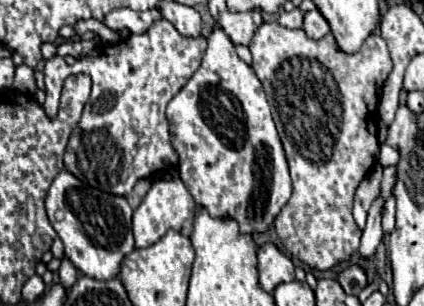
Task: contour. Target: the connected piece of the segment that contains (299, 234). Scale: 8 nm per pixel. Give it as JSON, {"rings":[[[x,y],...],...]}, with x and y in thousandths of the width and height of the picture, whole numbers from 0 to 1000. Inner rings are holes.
{"rings":[[[620,72],[620,85],[606,92],[587,163],[597,183],[592,222],[625,288],[691,585],[682,660],[649,719],[653,771],[672,817],[705,843],[719,869],[757,889],[776,882],[800,856],[823,850],[847,804],[851,752],[842,745],[828,686],[842,608],[894,516],[889,327],[903,268],[927,229],[913,144],[899,111],[875,111],[842,176],[804,176],[781,111],[757,131],[733,131],[715,98],[667,92],[653,72]]]}

